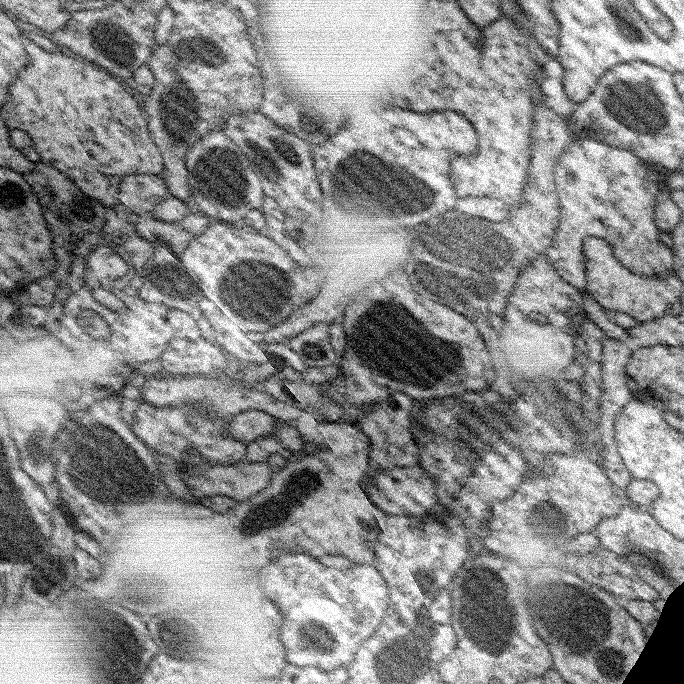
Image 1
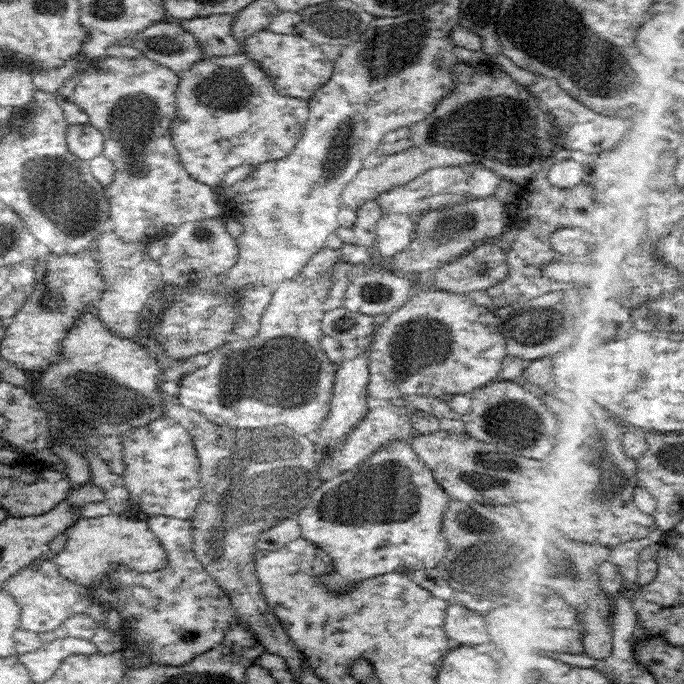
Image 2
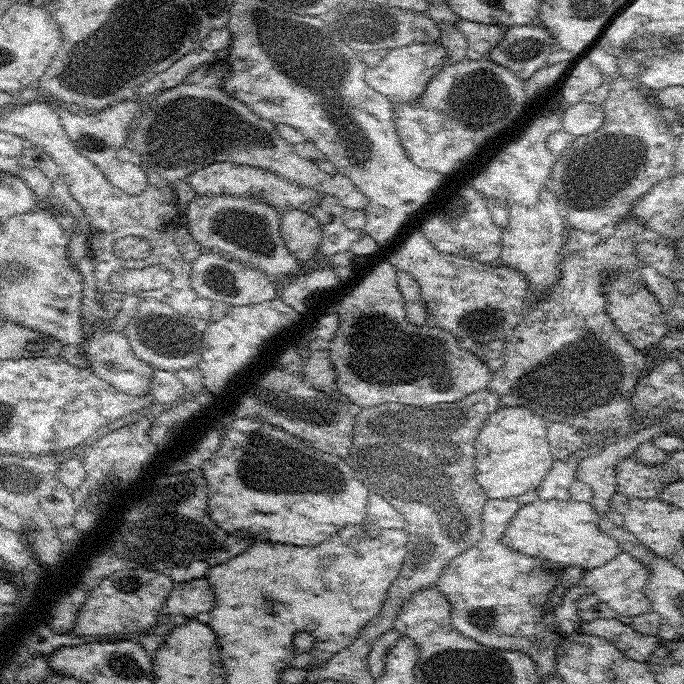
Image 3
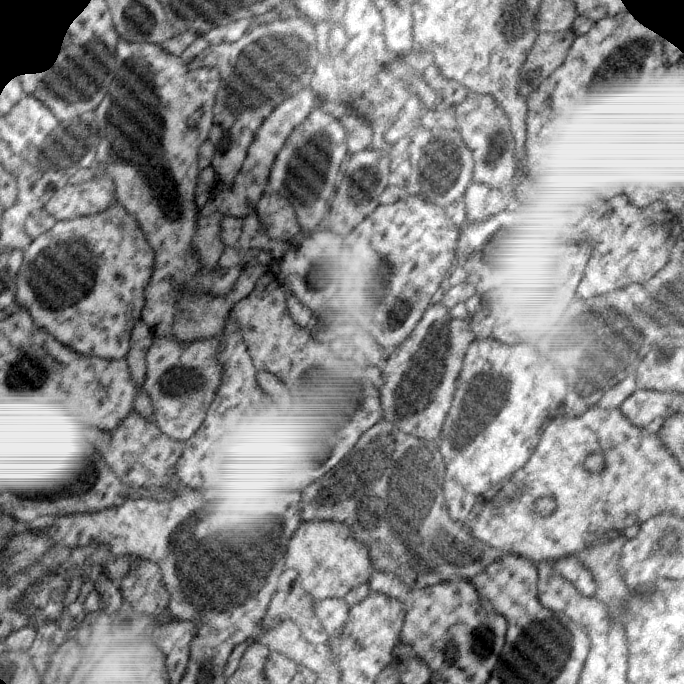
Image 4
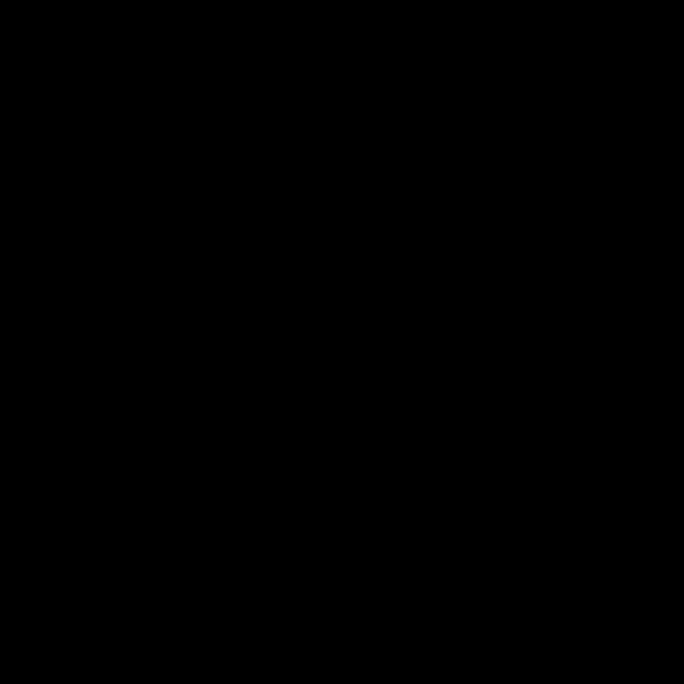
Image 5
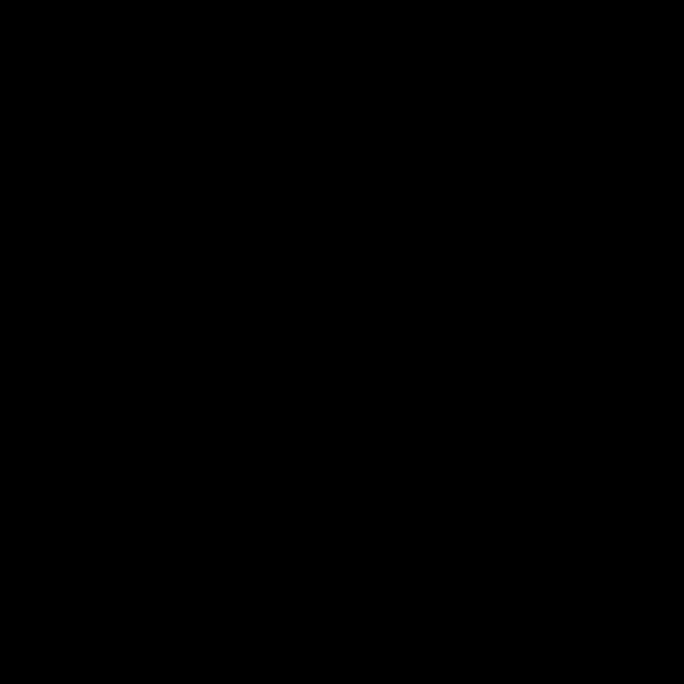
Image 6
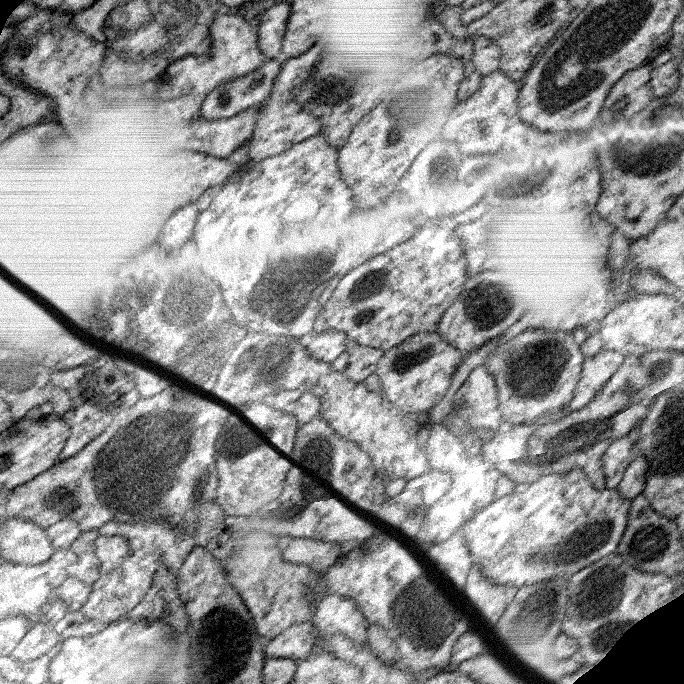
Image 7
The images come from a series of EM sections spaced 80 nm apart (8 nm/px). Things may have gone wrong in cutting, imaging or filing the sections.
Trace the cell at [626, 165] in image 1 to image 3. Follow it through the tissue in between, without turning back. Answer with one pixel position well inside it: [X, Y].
[498, 597]

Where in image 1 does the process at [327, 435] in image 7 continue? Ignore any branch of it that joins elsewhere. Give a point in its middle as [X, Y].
[407, 490]

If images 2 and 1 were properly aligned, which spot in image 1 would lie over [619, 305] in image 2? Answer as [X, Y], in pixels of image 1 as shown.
[102, 233]

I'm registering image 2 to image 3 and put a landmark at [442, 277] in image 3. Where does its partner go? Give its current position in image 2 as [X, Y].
[223, 301]

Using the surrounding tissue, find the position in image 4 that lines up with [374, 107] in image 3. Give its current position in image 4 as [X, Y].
[132, 199]

